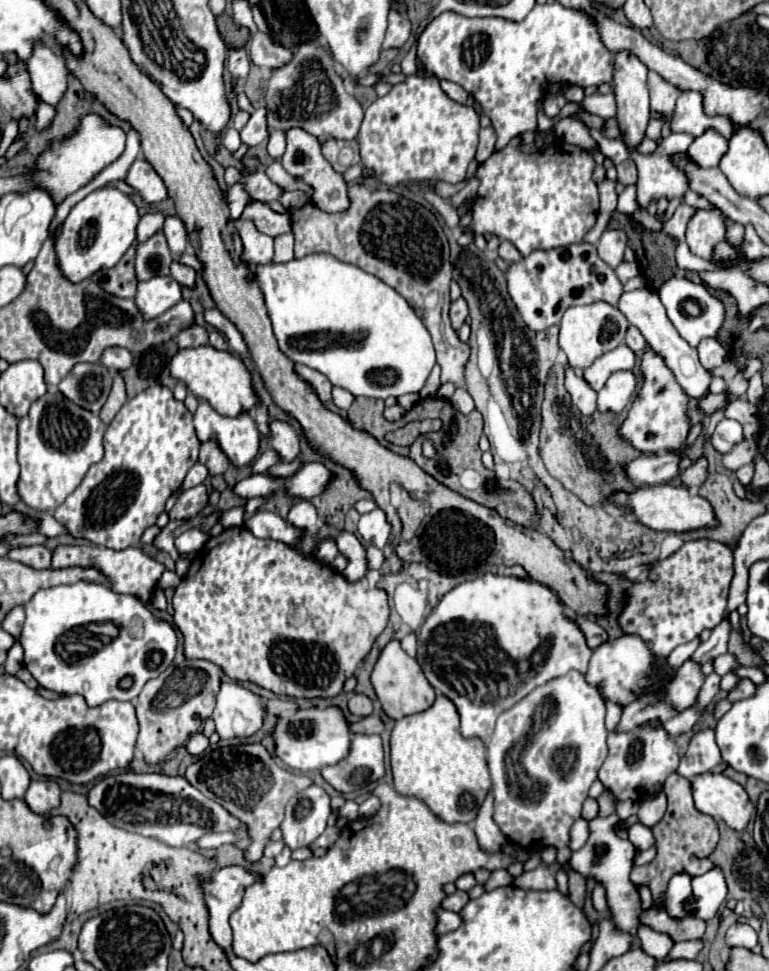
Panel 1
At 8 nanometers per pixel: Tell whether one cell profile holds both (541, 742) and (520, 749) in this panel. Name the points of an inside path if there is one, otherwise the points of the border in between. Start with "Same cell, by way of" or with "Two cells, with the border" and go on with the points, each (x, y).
Same cell, by way of (528, 740)

